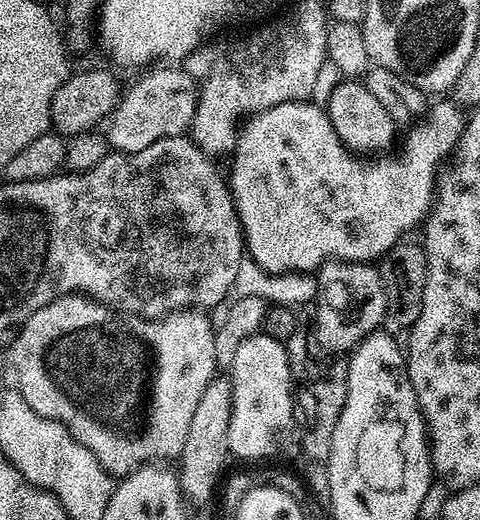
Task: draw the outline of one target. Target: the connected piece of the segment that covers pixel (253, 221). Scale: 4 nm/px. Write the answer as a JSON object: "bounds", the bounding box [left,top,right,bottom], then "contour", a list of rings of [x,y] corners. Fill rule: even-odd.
{"bounds":[228,98,464,273],"contour":[[[446,98],[439,104],[431,103],[428,111],[409,129],[410,133],[402,140],[402,149],[395,156],[382,154],[377,158],[370,158],[365,164],[361,155],[355,154],[342,143],[332,126],[330,116],[325,107],[314,102],[284,102],[280,106],[272,106],[263,112],[256,112],[241,125],[238,140],[234,143],[234,150],[229,157],[230,172],[228,171],[228,183],[230,193],[234,199],[234,208],[238,212],[238,221],[242,224],[244,248],[249,259],[254,260],[265,272],[308,272],[313,273],[322,267],[327,260],[353,260],[355,262],[377,261],[389,248],[403,239],[405,232],[410,232],[414,227],[421,225],[430,215],[430,208],[434,205],[434,194],[440,175],[440,169],[447,163],[448,157],[458,147],[458,140],[462,137],[464,127],[464,112],[457,103]]]}

